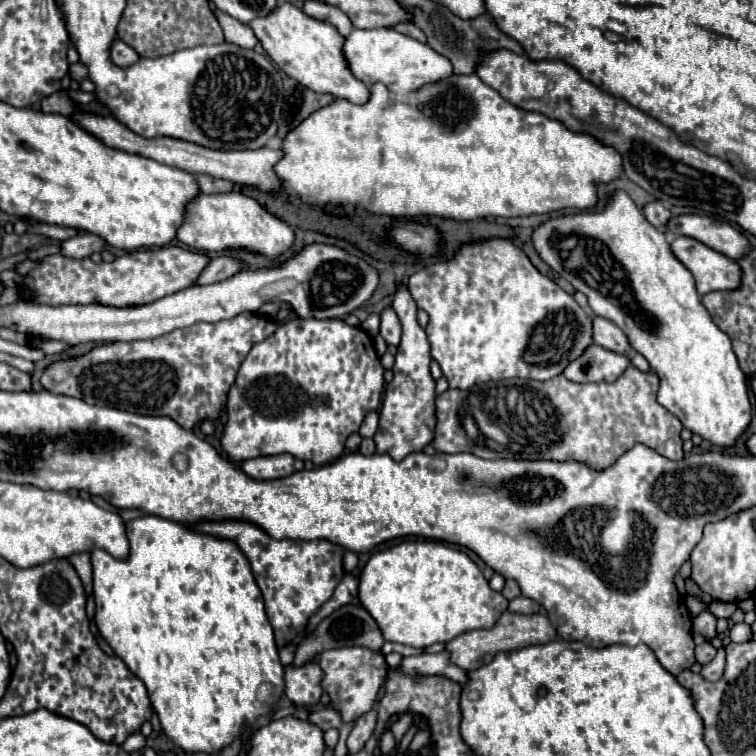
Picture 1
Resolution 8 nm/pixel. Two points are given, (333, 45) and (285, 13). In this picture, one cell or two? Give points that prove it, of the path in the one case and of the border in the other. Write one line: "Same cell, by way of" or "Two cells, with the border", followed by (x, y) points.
Same cell, by way of (313, 26)

